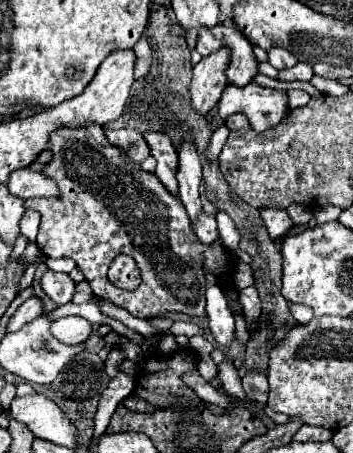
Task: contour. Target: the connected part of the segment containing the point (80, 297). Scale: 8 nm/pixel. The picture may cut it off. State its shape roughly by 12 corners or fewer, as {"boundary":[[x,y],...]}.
{"boundary":[[89,281],[77,283],[73,303],[93,299]]}

